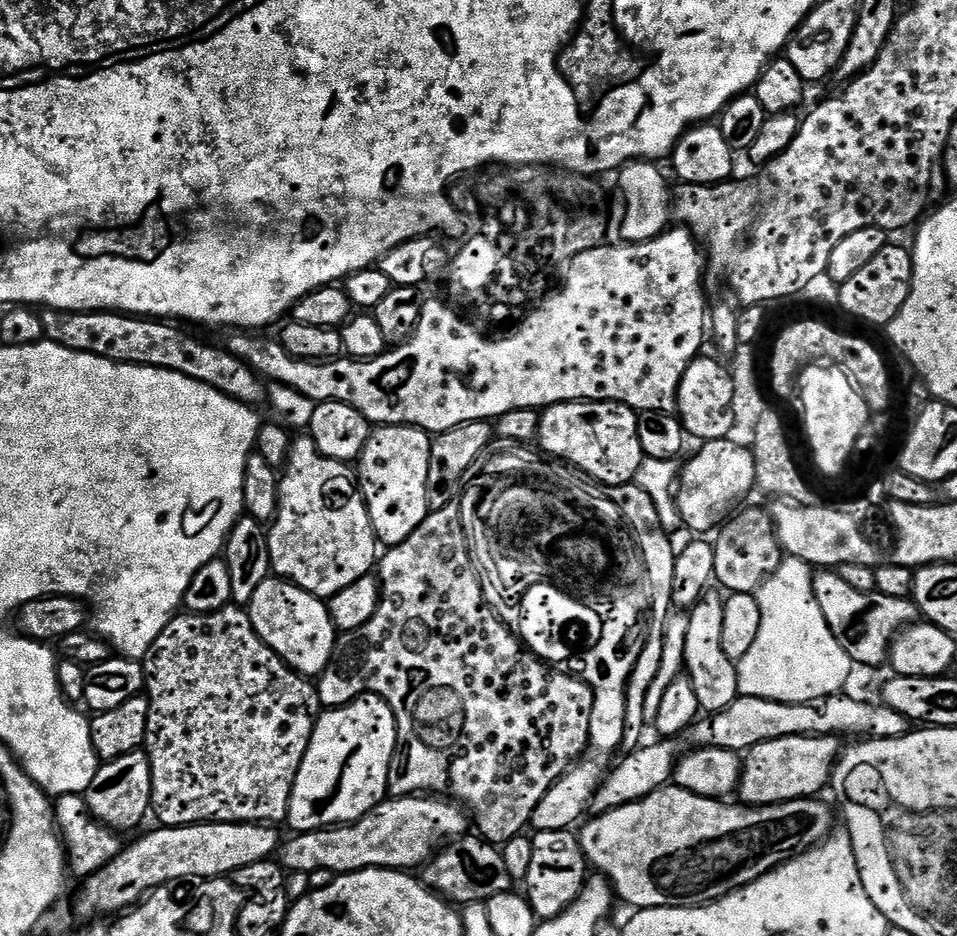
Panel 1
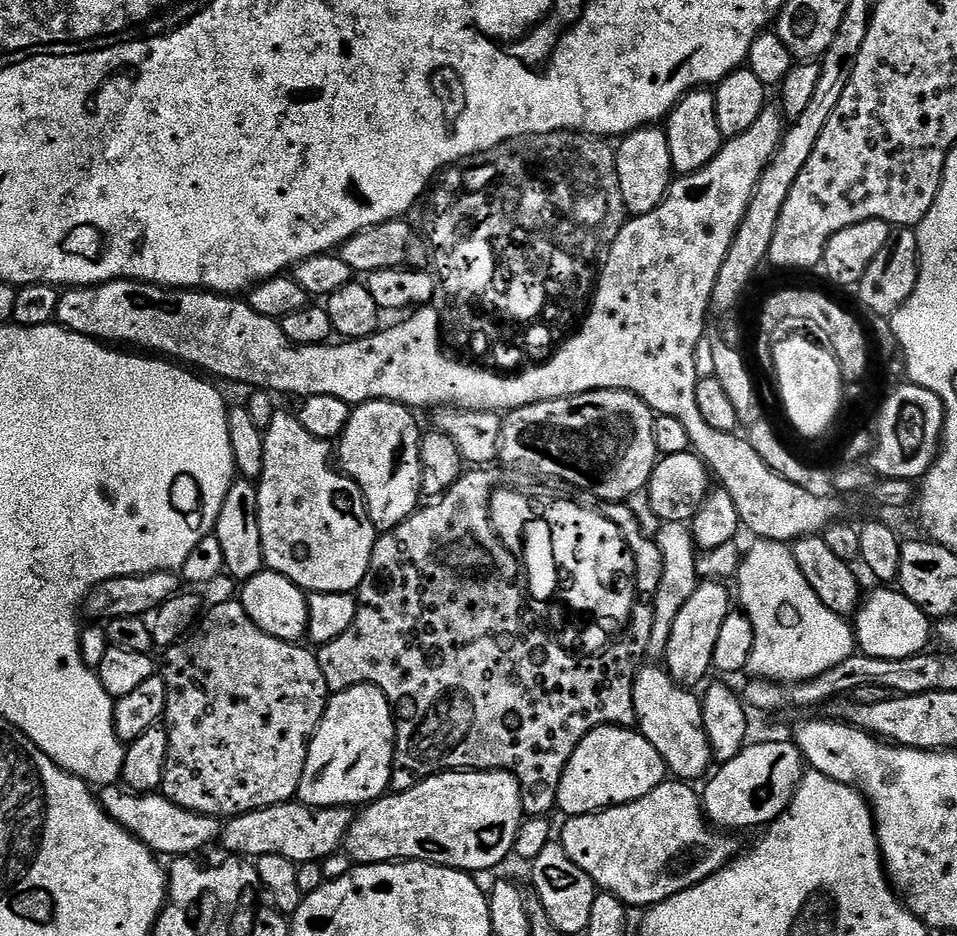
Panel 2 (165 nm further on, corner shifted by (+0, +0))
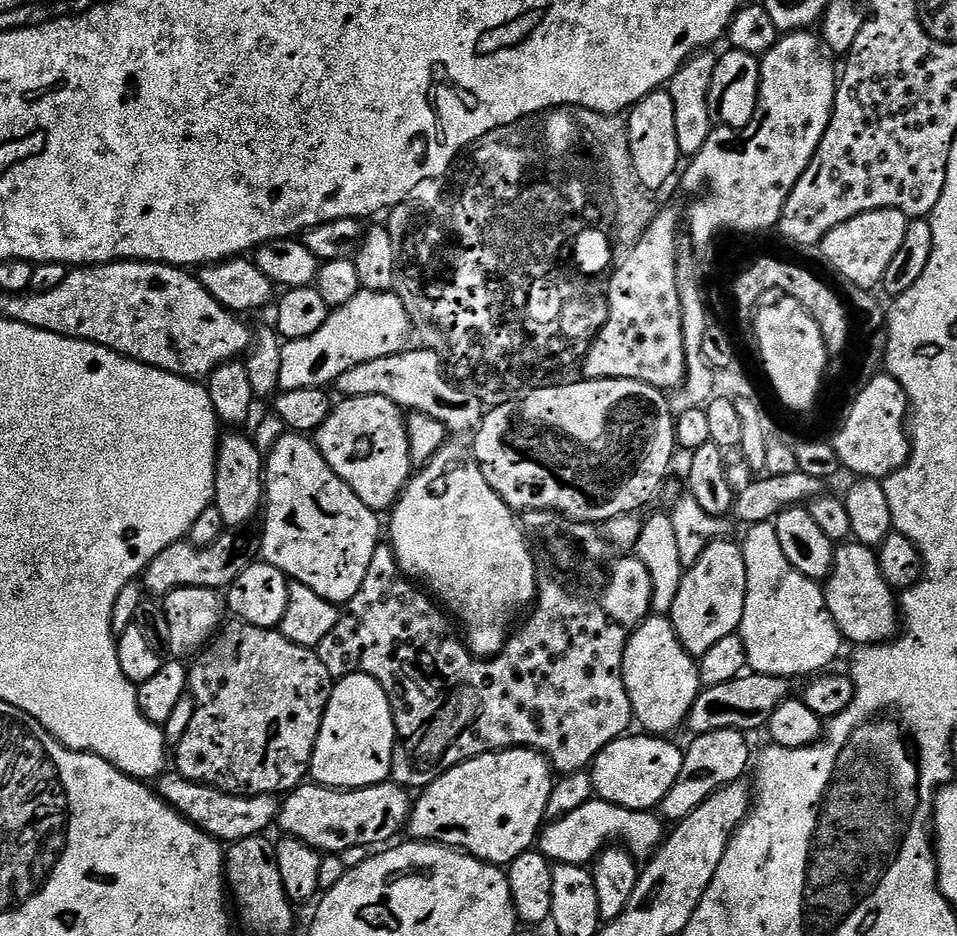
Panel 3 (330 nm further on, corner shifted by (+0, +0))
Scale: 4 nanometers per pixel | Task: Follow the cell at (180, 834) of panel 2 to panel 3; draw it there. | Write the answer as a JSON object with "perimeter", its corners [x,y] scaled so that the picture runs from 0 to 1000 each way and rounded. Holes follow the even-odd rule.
{"perimeter":[[[176,823],[162,834],[161,841],[175,859],[180,860],[203,882],[219,891],[225,897],[241,900],[261,895],[262,893],[275,893],[281,887],[280,884],[289,879],[293,871],[293,855],[288,850],[270,848],[269,850],[250,850],[240,846],[219,840],[208,838],[199,831],[188,828],[183,823]]]}

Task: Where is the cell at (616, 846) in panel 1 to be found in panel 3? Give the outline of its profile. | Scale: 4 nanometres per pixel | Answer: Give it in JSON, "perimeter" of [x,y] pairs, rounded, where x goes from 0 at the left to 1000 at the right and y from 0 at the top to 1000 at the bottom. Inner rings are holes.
{"perimeter":[[[620,853],[617,857],[612,857],[612,861],[604,861],[604,865],[591,870],[586,876],[569,879],[562,894],[562,906],[572,919],[581,923],[614,925],[632,906],[636,905],[637,900],[647,900],[665,916],[666,920],[673,921],[685,911],[685,907],[694,901],[695,896],[695,877],[684,866],[664,868]]]}

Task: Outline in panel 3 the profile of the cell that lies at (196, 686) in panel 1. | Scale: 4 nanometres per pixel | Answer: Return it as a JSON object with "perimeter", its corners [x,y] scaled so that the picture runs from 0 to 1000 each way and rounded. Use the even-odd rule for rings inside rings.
{"perimeter":[[[254,665],[242,666],[247,667],[240,669],[238,667],[200,706],[196,715],[196,739],[200,743],[201,749],[205,751],[205,757],[203,759],[203,767],[199,767],[199,776],[194,776],[194,784],[190,784],[190,793],[183,796],[182,821],[188,828],[199,831],[203,835],[218,838],[233,846],[240,846],[250,850],[269,850],[270,848],[288,850],[289,848],[300,848],[305,843],[310,842],[311,839],[319,837],[320,830],[323,828],[326,819],[328,797],[332,793],[332,784],[334,783],[343,747],[347,740],[349,724],[345,720],[345,716],[341,716],[341,712],[336,712],[336,703],[332,703],[332,699],[327,693],[317,692],[307,686],[303,686],[290,673],[271,671],[264,667]]]}

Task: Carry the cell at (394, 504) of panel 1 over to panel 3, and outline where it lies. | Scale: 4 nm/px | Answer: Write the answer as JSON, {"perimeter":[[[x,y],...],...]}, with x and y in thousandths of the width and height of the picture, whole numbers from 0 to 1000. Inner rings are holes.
{"perimeter":[[[365,423],[356,426],[341,451],[336,451],[334,458],[328,463],[328,473],[339,493],[394,549],[400,548],[400,543],[405,545],[413,540],[433,507],[423,441],[402,423]]]}

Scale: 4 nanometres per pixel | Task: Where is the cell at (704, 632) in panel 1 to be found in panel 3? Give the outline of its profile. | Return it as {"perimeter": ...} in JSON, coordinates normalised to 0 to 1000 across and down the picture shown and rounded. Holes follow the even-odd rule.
{"perimeter":[[[746,780],[732,786],[724,785],[722,790],[723,796],[715,799],[713,827],[708,827],[708,835],[704,835],[694,856],[688,860],[693,875],[698,878],[716,876],[722,868],[729,865],[729,861],[734,861],[734,857],[738,857],[738,853],[742,853],[742,848],[774,832],[781,821],[783,824],[787,811],[782,800],[783,787],[771,780]]]}

